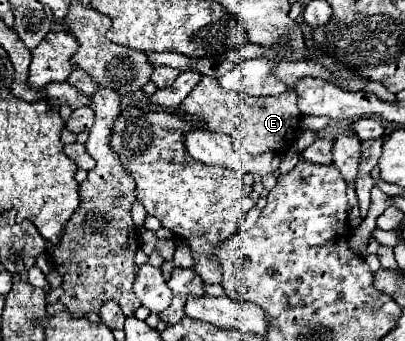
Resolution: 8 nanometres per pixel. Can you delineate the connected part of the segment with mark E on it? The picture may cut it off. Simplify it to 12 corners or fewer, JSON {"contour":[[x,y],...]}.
{"contour":[[214,76],[180,110],[254,156],[282,154],[302,118],[294,90],[224,90]]}

